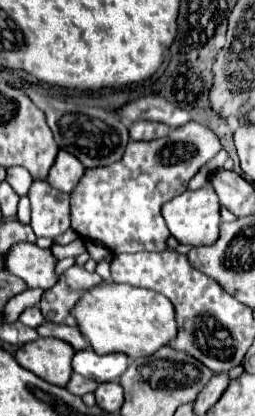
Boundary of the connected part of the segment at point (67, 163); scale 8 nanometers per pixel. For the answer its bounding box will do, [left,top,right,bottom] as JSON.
[47,150,85,194]

